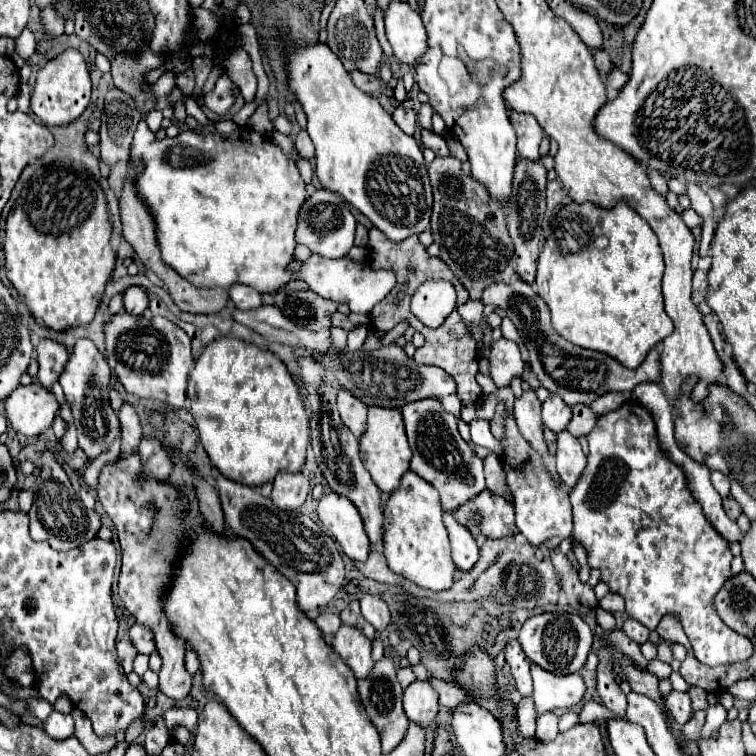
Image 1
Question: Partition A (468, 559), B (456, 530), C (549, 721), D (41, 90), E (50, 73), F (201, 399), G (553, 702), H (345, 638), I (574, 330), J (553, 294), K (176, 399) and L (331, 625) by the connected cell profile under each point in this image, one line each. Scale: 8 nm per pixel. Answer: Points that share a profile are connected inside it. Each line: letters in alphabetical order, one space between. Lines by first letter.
A B
C
D E
F
G
H
I J
K
L

